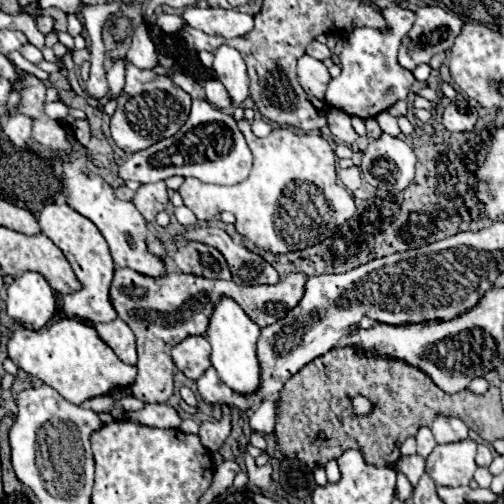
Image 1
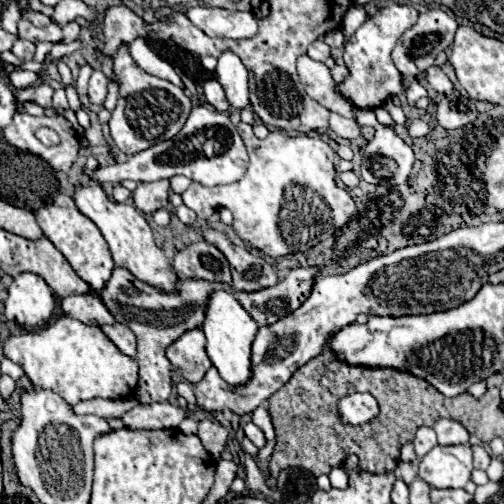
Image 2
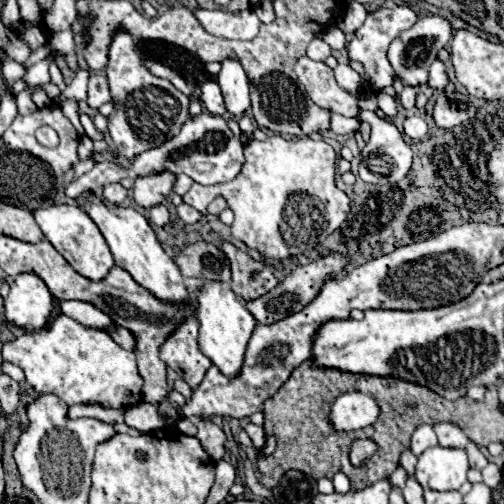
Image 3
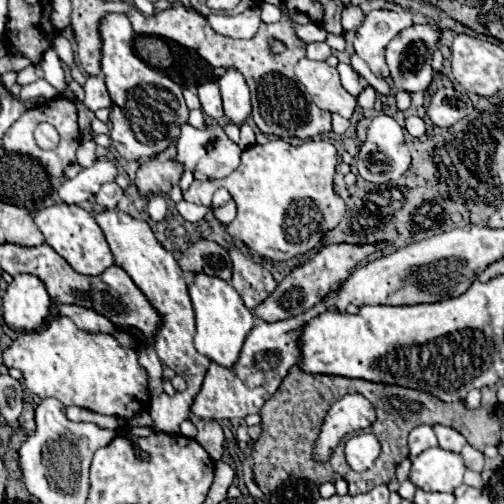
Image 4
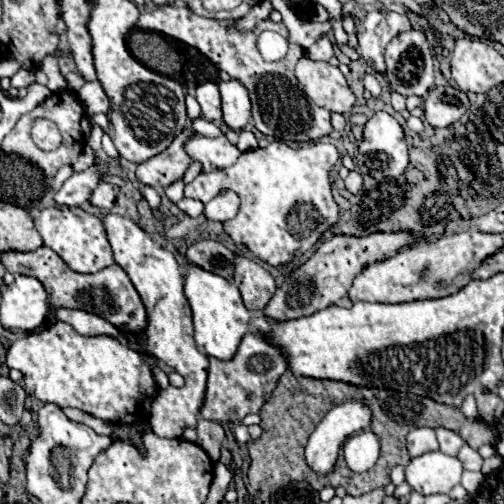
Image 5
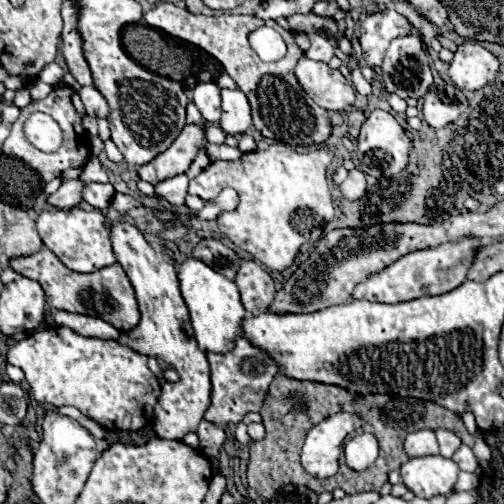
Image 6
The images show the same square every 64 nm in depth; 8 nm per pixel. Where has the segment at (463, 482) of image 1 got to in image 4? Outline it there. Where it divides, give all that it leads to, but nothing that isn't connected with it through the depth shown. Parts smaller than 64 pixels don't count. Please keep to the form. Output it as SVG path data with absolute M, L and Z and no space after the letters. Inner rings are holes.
M428 448L412 460L410 482L424 492L454 492L462 484L466 466L460 454Z

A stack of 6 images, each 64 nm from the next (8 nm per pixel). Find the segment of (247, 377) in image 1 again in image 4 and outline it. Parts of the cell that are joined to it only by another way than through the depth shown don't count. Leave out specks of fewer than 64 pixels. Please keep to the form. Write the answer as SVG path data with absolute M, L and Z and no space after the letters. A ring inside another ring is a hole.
M194 274L194 282L188 286L188 294L196 314L196 350L206 358L230 368L240 354L240 348L254 326L254 314L244 306L240 294L222 278Z

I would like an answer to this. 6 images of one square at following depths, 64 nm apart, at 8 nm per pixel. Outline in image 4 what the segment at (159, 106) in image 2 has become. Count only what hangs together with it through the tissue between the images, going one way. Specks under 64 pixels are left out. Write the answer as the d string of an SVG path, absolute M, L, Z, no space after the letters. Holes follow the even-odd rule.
M104 14L98 22L98 32L102 40L100 70L112 98L110 138L114 148L128 162L160 154L180 136L180 128L188 122L188 108L182 96L182 88L164 76L164 72L148 68L148 64L144 64L144 60L134 54L134 30L130 26L128 14Z

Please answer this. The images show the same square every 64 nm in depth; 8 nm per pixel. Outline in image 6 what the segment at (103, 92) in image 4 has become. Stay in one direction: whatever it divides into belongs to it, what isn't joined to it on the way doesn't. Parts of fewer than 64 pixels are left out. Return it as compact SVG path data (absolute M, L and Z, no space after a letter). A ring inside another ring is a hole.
M94 86L80 88L80 98L82 98L82 104L86 108L86 114L96 116L96 118L108 116L108 104L106 104L104 96L100 96L100 92L96 92Z

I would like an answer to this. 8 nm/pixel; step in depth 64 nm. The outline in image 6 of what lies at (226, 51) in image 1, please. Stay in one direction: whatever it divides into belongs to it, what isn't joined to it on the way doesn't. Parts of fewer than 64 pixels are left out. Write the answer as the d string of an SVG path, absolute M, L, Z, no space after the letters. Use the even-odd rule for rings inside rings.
M222 90L222 116L220 116L220 128L224 134L240 136L248 132L252 126L250 116L250 104L244 92L236 90Z

